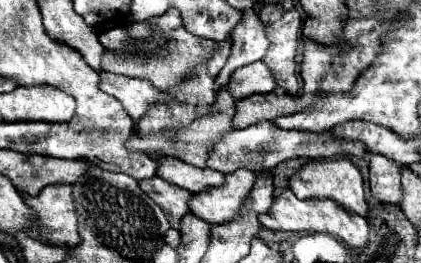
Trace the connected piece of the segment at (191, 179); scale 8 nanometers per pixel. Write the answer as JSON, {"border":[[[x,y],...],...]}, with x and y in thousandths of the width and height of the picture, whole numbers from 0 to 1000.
{"border":[[[394,601],[394,616],[385,616],[385,631],[375,631],[371,662],[380,677],[390,677],[394,692],[409,692],[428,715],[442,715],[461,738],[504,715],[504,707],[527,707],[532,700],[532,662],[499,646],[499,639],[466,639],[451,624],[437,624],[432,608],[418,601]]]}

